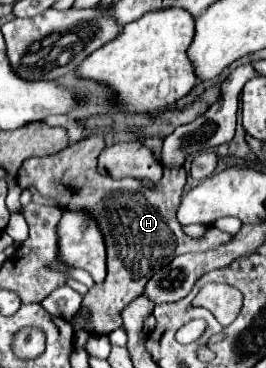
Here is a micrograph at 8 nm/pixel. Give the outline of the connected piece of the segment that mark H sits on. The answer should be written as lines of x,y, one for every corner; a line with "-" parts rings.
90,137
66,147
64,151
48,157
28,157
16,183
22,189
34,187
42,197
52,199
62,211
84,211
96,219
106,245
106,281
94,285
86,293
86,303
92,311
90,333
102,331
104,335
122,327
122,309
144,293
148,279
170,263
176,253
198,253
208,247
218,247
232,239
228,233
208,225
200,239
184,233
176,211
186,185
186,169
164,169
164,177
152,187
142,185
138,179
114,181
96,173
96,155
105,147
104,137

